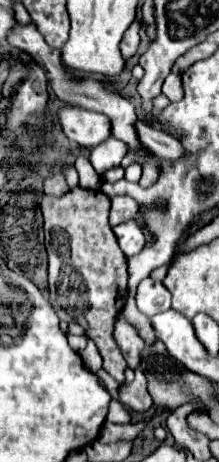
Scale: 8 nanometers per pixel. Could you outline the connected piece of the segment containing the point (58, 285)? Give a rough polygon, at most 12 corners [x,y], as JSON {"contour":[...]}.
{"contour":[[42,196],[52,306],[118,348],[126,256],[110,198]]}

